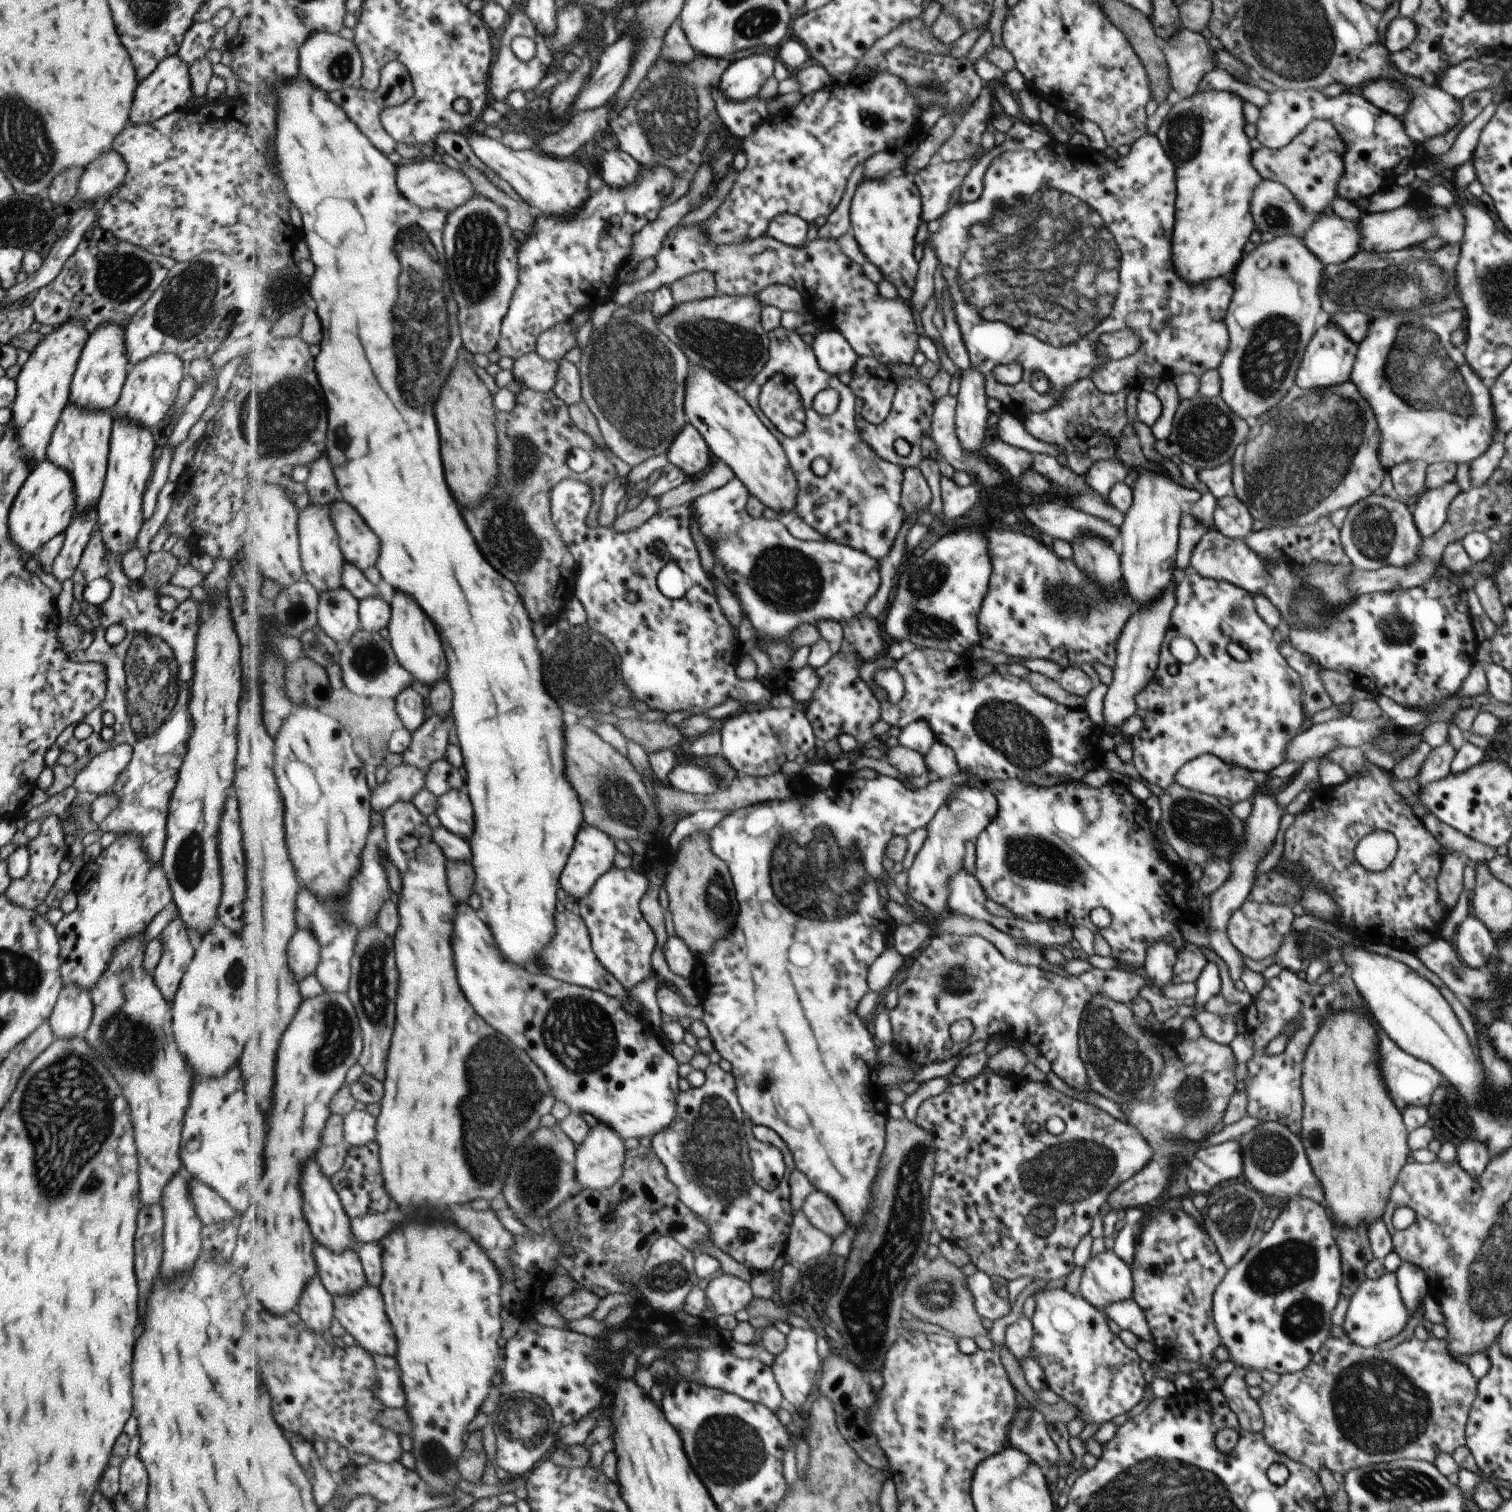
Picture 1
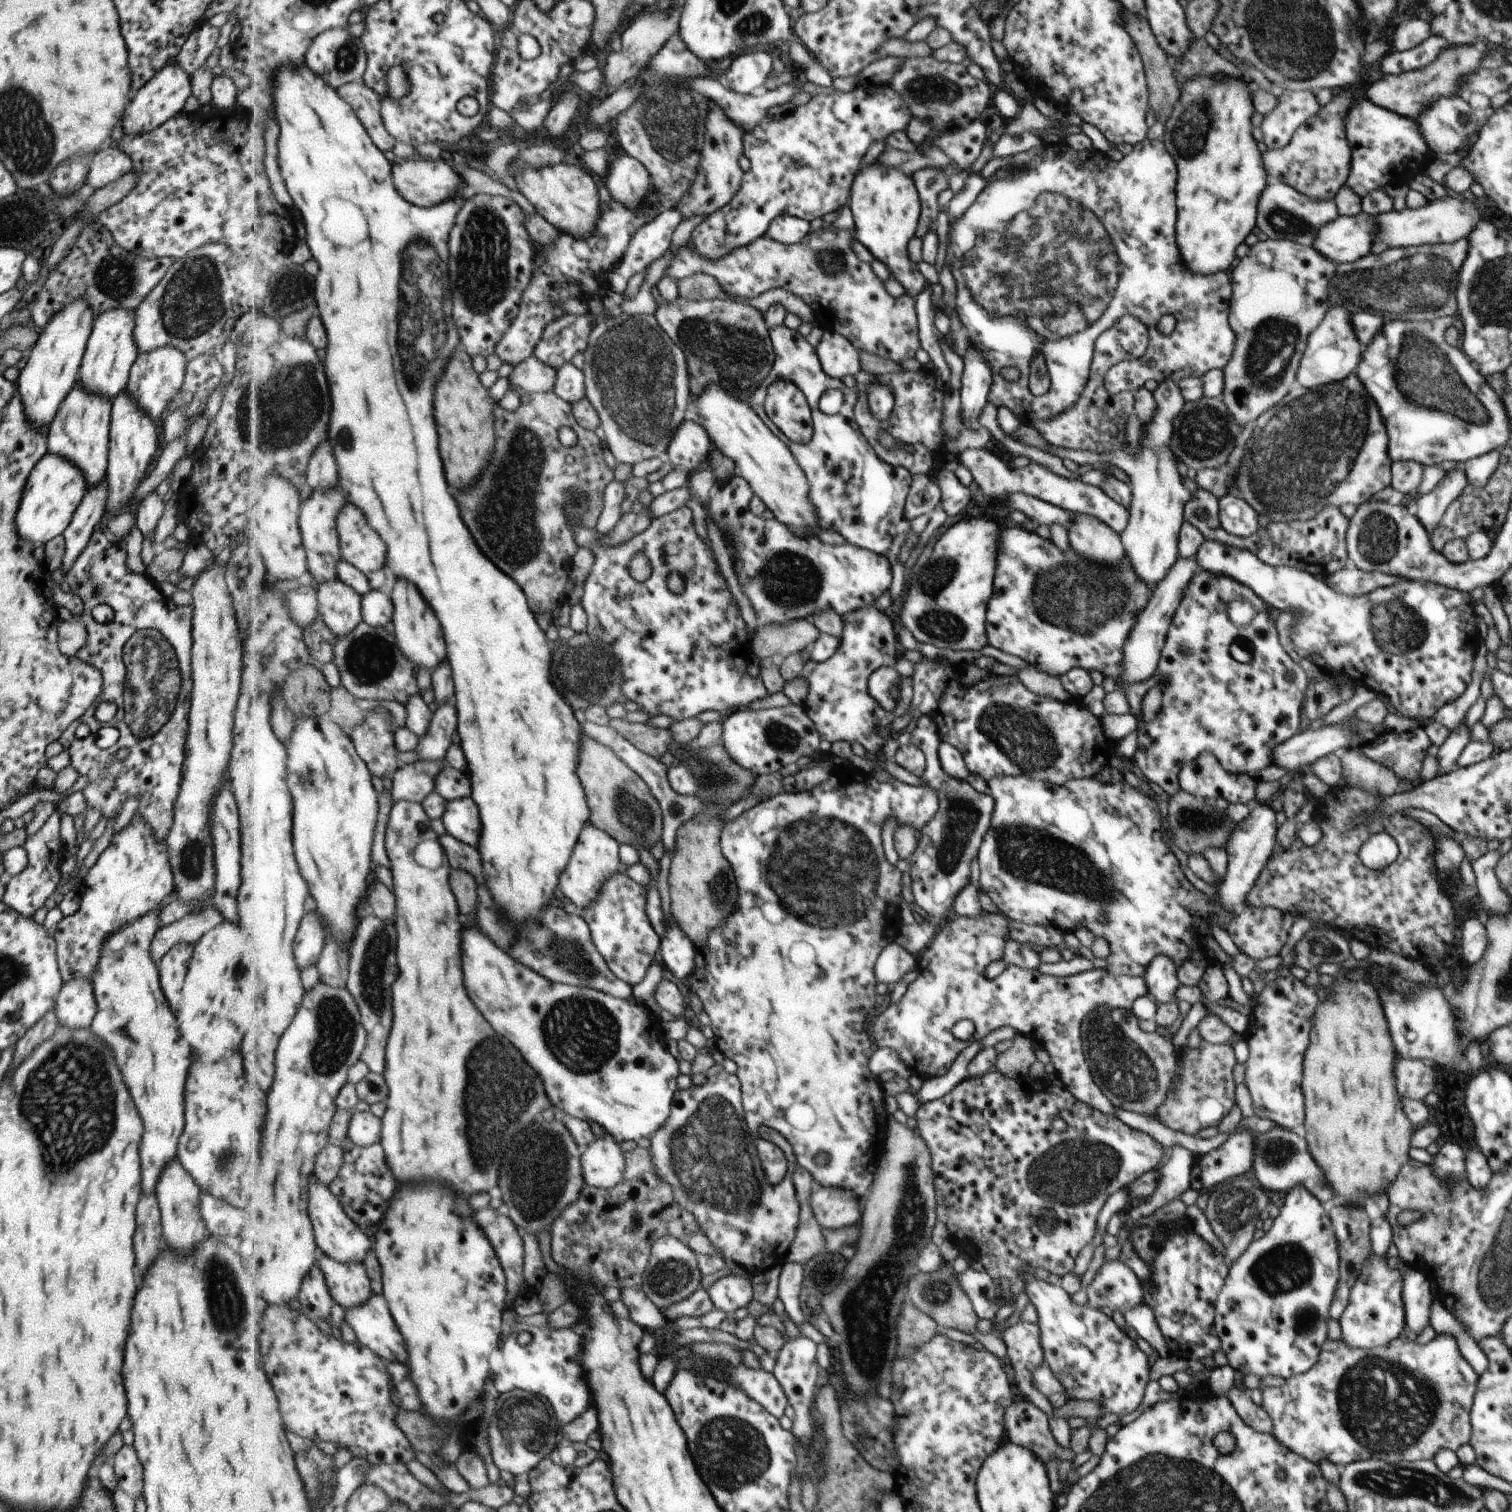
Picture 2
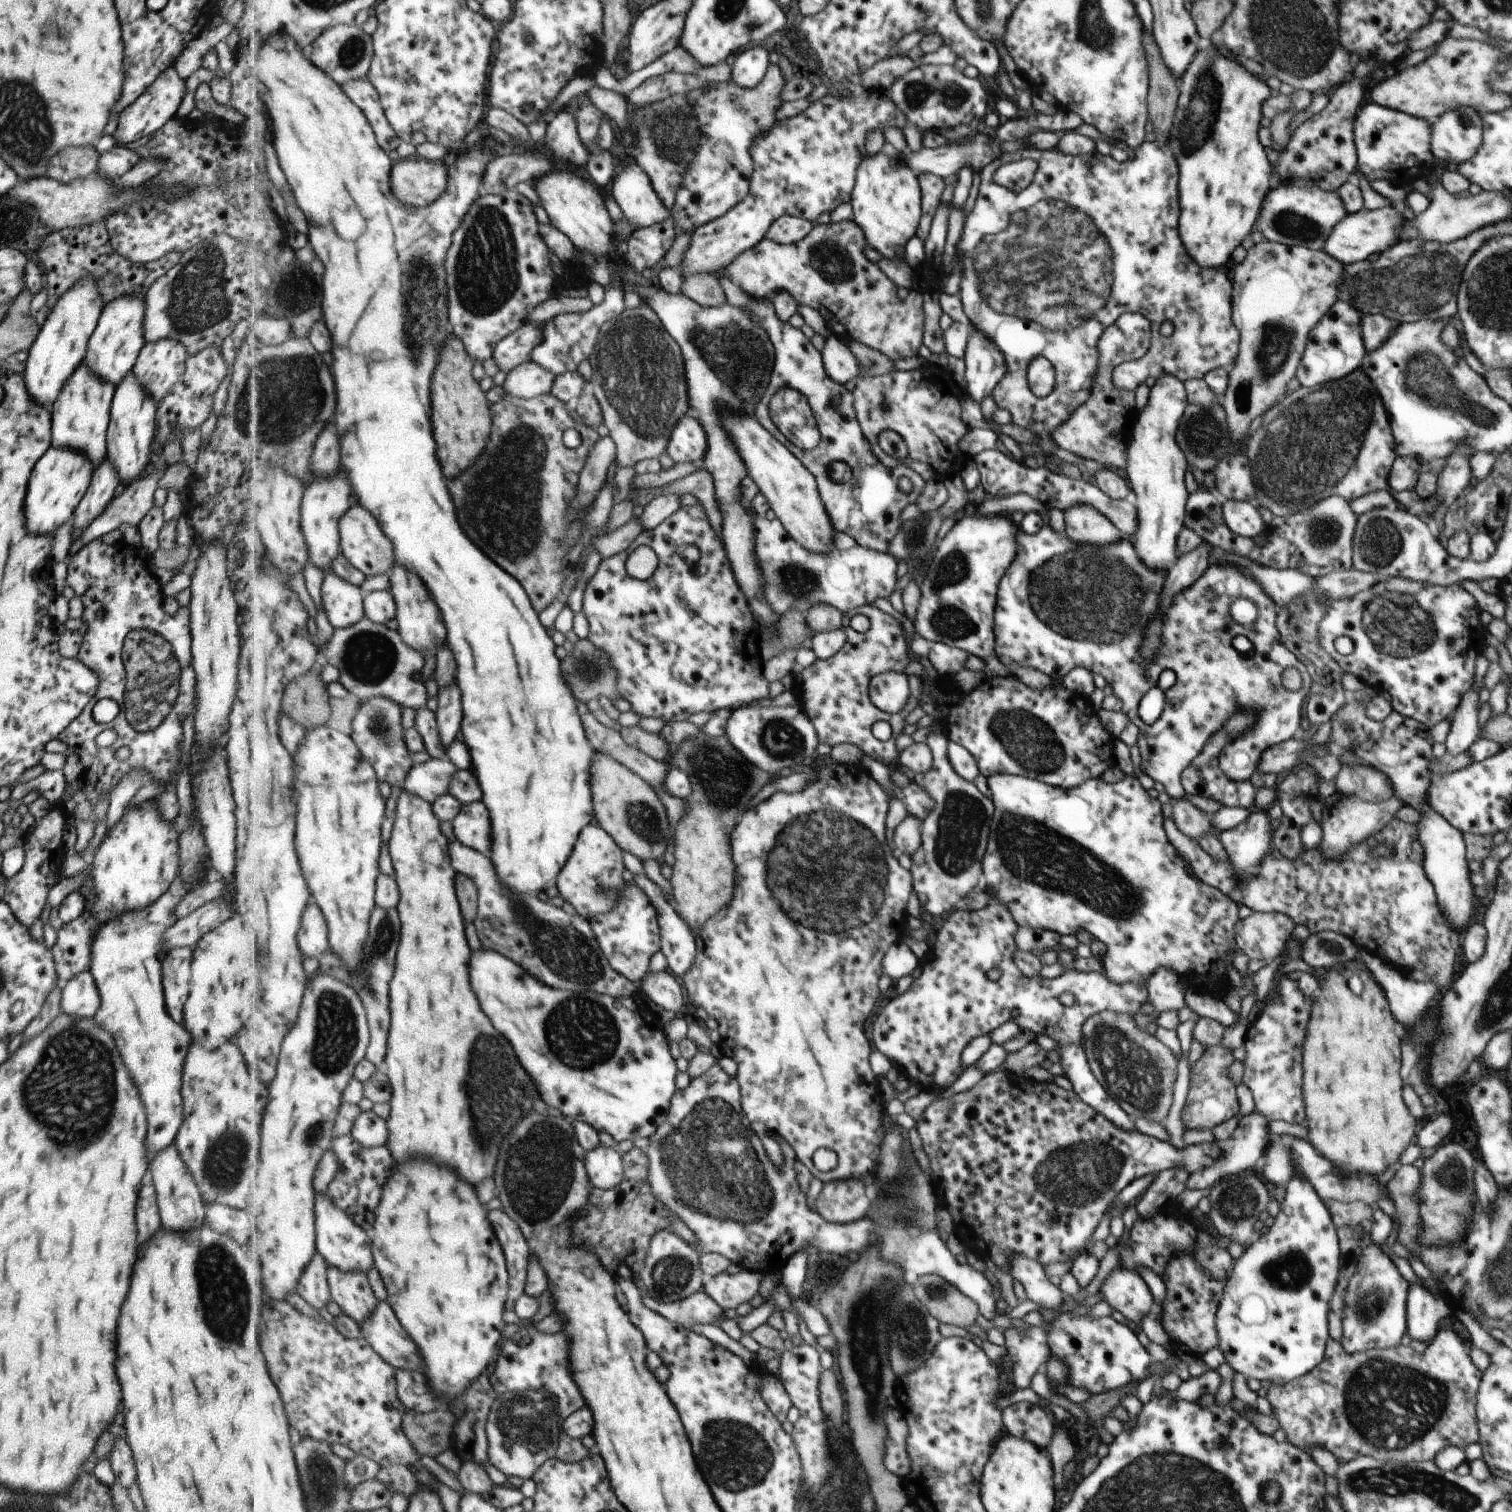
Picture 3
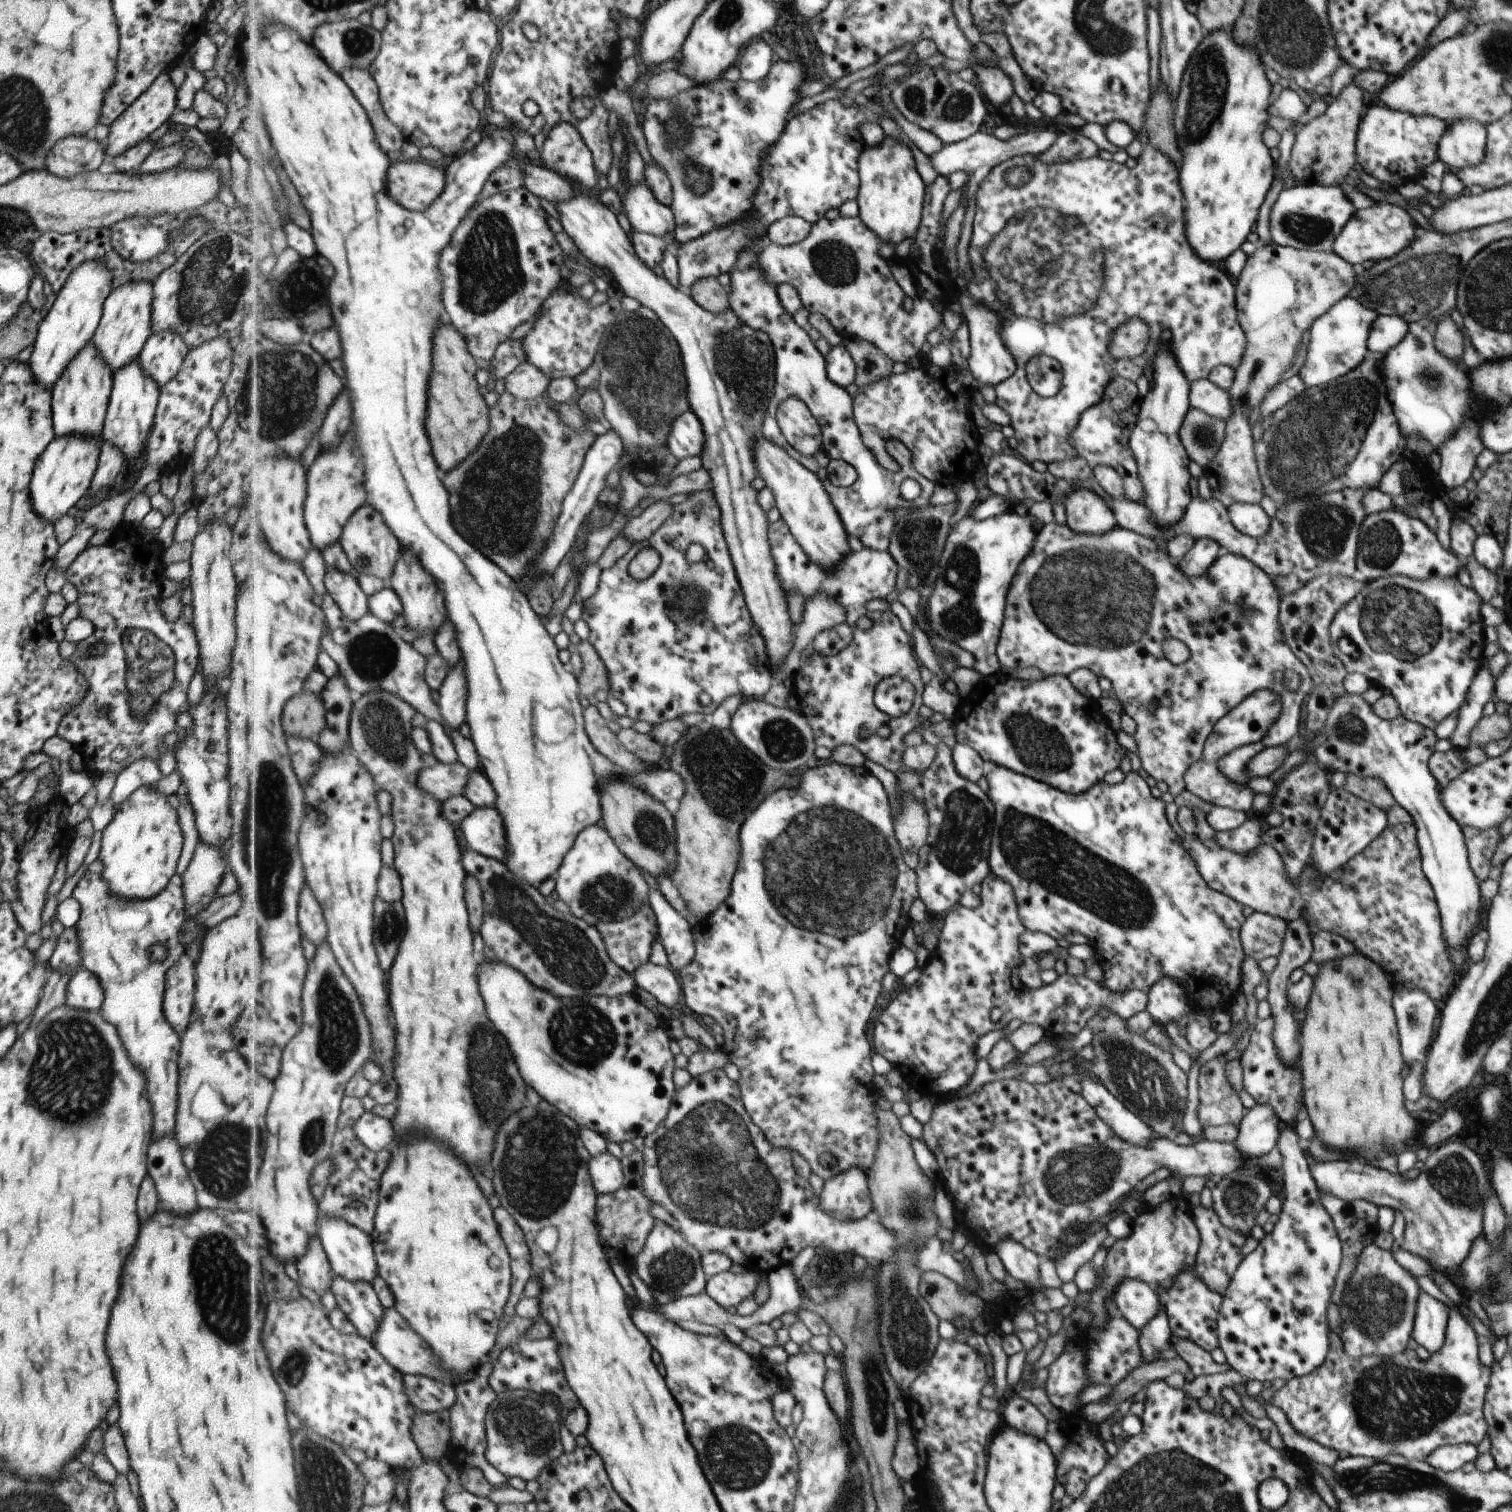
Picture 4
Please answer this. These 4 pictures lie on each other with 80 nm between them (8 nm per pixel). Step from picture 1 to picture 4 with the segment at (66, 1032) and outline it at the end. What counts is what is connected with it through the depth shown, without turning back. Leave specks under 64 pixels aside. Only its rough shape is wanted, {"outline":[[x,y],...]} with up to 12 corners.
{"outline":[[84,968],[73,972],[64,1003],[100,1011],[103,990]]}

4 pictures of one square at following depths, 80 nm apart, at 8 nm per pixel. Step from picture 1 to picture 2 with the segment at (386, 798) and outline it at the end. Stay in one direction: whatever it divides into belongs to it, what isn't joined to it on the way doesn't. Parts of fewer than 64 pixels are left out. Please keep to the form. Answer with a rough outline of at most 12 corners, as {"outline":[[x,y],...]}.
{"outline":[[446,761],[401,765],[390,798],[421,803],[435,791]]}

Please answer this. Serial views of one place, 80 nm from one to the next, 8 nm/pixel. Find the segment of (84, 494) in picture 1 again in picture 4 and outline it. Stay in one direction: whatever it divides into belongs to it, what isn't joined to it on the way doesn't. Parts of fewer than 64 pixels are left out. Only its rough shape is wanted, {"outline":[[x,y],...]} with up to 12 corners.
{"outline":[[90,340],[50,390],[54,437],[101,437],[112,371]]}

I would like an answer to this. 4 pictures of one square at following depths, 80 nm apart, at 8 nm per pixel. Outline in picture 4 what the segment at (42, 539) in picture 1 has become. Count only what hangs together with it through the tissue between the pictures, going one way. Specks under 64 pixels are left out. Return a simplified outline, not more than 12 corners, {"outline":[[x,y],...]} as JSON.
{"outline":[[54,437],[35,460],[33,511],[49,523],[88,492],[101,437]]}

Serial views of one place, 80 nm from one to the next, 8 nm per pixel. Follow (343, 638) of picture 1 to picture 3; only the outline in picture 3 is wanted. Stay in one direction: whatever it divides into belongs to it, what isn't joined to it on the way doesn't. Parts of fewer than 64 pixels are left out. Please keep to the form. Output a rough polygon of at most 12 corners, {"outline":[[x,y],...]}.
{"outline":[[324,576],[325,614],[334,629],[366,617],[362,588]]}

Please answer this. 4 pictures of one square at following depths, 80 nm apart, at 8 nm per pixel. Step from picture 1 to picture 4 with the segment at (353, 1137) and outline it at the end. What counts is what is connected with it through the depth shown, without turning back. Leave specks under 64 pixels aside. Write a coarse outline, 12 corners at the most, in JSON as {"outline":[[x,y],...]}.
{"outline":[[372,1111],[354,1129],[372,1151],[395,1140],[393,1123]]}

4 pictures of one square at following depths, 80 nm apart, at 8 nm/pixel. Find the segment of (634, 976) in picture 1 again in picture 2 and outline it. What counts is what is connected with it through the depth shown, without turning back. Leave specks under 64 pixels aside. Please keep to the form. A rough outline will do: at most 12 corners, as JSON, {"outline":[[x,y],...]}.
{"outline":[[617,872],[578,907],[613,974],[632,987],[662,943],[647,888]]}

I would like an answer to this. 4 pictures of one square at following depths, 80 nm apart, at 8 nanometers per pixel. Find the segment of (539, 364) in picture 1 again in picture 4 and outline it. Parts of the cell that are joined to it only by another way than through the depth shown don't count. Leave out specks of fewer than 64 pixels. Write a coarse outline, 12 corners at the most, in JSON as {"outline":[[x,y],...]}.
{"outline":[[527,360],[506,378],[519,399],[547,394],[552,378]]}

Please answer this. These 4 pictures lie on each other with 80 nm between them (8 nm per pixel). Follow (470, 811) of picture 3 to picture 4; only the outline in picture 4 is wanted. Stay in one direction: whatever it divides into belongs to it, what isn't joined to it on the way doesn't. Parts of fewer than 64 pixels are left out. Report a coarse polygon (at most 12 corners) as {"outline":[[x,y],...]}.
{"outline":[[478,807],[463,823],[469,846],[507,860],[501,812]]}

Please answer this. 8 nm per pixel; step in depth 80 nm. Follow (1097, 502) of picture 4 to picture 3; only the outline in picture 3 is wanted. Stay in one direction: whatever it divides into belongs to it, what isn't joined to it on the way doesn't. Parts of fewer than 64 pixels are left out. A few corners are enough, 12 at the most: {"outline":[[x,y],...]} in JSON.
{"outline":[[1091,506],[1063,511],[1065,535],[1080,546],[1119,544],[1119,529]]}

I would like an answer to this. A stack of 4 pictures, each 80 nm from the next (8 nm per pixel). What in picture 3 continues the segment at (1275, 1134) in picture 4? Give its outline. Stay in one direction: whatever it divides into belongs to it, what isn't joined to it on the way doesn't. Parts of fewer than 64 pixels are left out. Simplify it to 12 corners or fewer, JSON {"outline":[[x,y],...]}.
{"outline":[[1239,1115],[1210,1167],[1191,1173],[1189,1190],[1252,1168],[1270,1143],[1268,1120]]}

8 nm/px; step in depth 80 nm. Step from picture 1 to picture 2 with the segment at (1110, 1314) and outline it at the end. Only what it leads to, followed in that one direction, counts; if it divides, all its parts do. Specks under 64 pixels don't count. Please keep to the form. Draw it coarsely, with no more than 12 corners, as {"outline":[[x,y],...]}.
{"outline":[[1143,1304],[1121,1310],[1122,1325],[1133,1328],[1160,1358],[1167,1344],[1151,1310]]}

